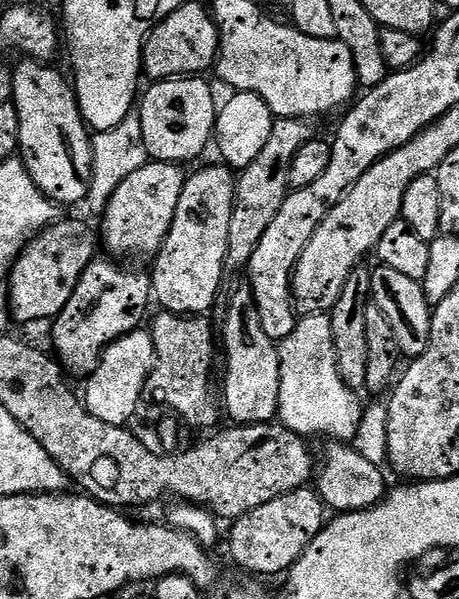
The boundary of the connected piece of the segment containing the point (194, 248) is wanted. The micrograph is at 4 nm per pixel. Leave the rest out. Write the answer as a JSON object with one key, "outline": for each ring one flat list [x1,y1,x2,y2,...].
{"outline":[[227,165,204,166,184,179,182,200,174,224,150,266,152,293,169,314,204,316,216,302,226,275,230,212,236,195,236,178]]}

